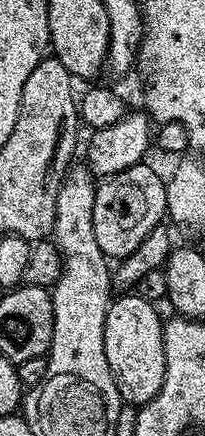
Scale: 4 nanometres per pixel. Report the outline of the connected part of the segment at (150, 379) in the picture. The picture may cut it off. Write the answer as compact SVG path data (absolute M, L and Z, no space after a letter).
M125 292L110 301L105 321L103 348L107 352L115 388L121 393L122 403L138 408L151 401L159 388L163 388L163 318L157 315L157 309L154 303L143 300L135 292Z

